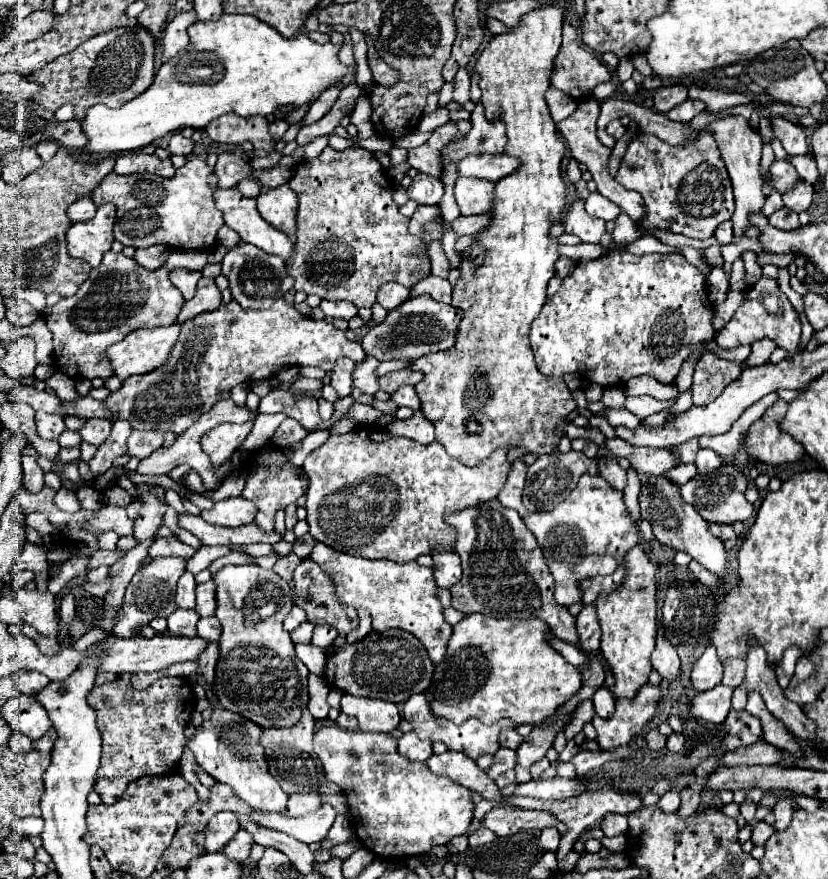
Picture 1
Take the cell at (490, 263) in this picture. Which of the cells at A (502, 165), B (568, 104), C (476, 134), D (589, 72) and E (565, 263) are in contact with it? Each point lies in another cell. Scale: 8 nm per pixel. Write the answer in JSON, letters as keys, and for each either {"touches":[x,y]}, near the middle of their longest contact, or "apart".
{"A":{"touches":[513,170]},"B":{"touches":[549,108]},"C":{"touches":[493,122]},"D":{"touches":[557,54]},"E":{"touches":[555,264]}}

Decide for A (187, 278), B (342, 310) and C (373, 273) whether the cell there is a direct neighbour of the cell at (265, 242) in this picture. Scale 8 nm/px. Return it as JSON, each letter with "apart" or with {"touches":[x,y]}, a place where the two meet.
{"A":"apart","B":"apart","C":{"touches":[291,254]}}

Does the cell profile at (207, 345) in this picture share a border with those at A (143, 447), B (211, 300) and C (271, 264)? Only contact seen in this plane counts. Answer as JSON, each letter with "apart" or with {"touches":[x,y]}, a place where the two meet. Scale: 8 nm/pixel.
{"A":{"touches":[150,429]},"B":{"touches":[201,313]},"C":{"touches":[255,308]}}

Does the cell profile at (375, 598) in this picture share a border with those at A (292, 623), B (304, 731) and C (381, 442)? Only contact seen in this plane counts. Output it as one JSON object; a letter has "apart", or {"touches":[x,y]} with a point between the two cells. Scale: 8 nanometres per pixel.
{"A":"apart","B":"apart","C":{"touches":[363,557]}}

